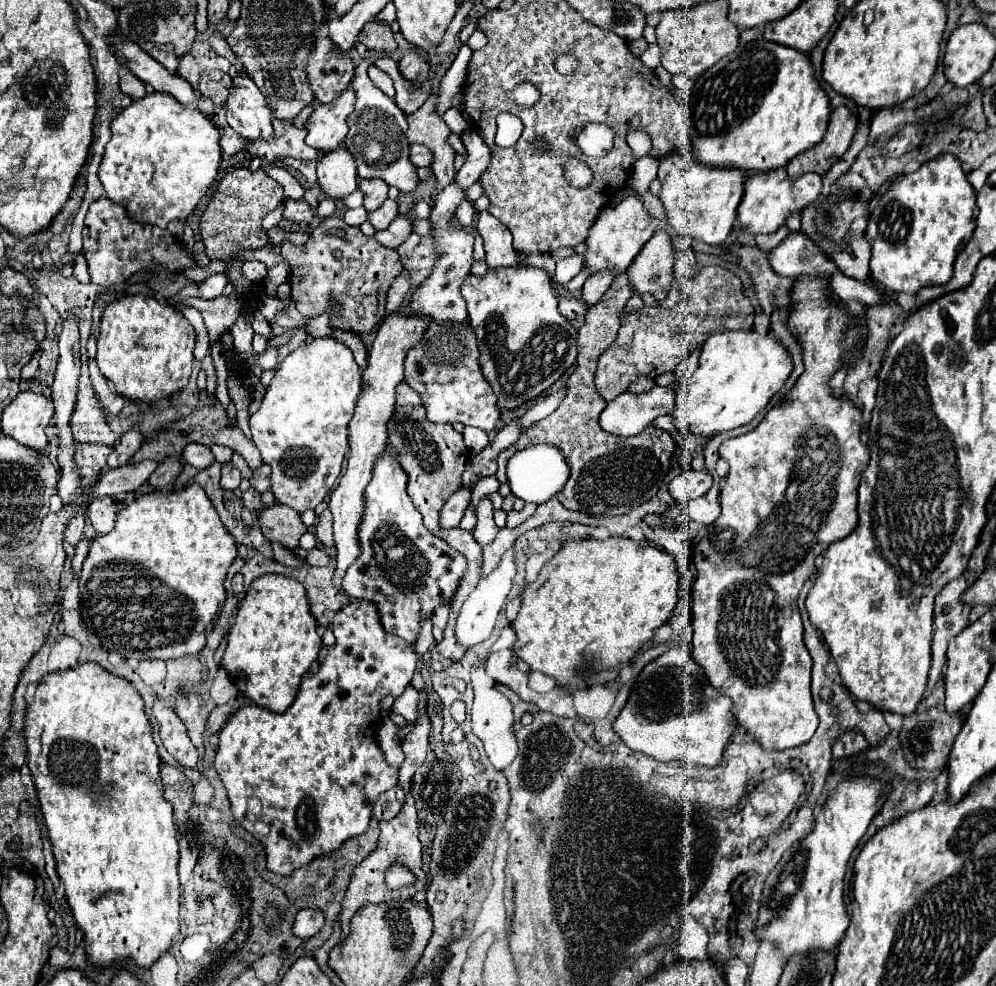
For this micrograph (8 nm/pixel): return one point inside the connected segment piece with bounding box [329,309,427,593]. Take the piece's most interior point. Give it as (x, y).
(367, 435)

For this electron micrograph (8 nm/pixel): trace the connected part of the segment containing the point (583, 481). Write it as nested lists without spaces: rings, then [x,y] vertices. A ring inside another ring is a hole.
[[[619,273],[601,301],[591,307],[583,327],[579,329],[577,367],[567,379],[565,399],[549,417],[525,429],[515,445],[501,451],[497,459],[499,469],[495,473],[499,483],[507,483],[507,461],[517,451],[539,443],[551,443],[559,451],[563,451],[563,455],[567,455],[571,465],[571,475],[565,487],[555,495],[571,511],[581,511],[593,517],[625,515],[657,495],[661,479],[669,471],[671,455],[677,447],[675,439],[659,427],[649,427],[635,437],[615,437],[599,427],[599,413],[605,409],[607,401],[603,401],[595,387],[597,361],[599,355],[607,349],[607,341],[615,341],[619,331],[619,313],[623,311],[631,295],[633,285],[627,279],[627,273]]]

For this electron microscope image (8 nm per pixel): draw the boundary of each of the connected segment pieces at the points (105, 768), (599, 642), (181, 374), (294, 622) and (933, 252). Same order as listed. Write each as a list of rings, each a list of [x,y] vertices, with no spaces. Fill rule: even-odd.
[[[81,663],[67,671],[49,673],[35,691],[33,703],[27,707],[25,713],[25,741],[29,749],[29,769],[33,775],[33,783],[39,797],[39,807],[43,813],[45,827],[49,831],[49,841],[53,845],[53,855],[57,861],[57,873],[65,883],[65,897],[69,907],[73,909],[73,917],[77,929],[83,933],[85,953],[93,967],[107,969],[113,963],[131,961],[139,969],[151,969],[151,965],[167,953],[179,937],[179,877],[177,877],[177,863],[179,863],[179,847],[177,847],[177,829],[173,819],[173,807],[163,797],[163,785],[159,777],[161,759],[157,753],[157,745],[151,739],[151,725],[145,717],[145,705],[139,691],[123,677],[117,677],[103,669],[97,663]]]
[[[609,537],[605,541],[599,539],[583,539],[583,541],[567,541],[559,553],[547,561],[537,577],[535,583],[529,583],[527,589],[523,591],[523,605],[521,611],[517,613],[515,621],[513,621],[513,629],[517,633],[517,643],[515,643],[515,653],[519,659],[523,659],[533,671],[541,671],[549,677],[553,677],[559,685],[567,687],[567,689],[577,689],[577,687],[593,687],[593,685],[603,685],[603,677],[597,677],[601,673],[605,673],[607,669],[613,669],[617,665],[627,665],[631,661],[631,657],[643,647],[643,643],[651,641],[653,631],[657,627],[661,627],[663,623],[667,623],[675,603],[677,603],[677,567],[671,555],[667,555],[665,551],[653,547],[649,541],[631,541],[625,537]]]
[[[143,295],[113,299],[101,317],[97,365],[119,395],[155,401],[181,391],[191,375],[195,331],[181,311]]]
[[[263,575],[251,583],[241,601],[237,619],[227,635],[227,649],[221,663],[245,697],[265,709],[283,713],[293,703],[299,681],[317,659],[321,645],[317,621],[303,587],[291,577]]]
[[[939,155],[923,163],[919,171],[893,179],[889,189],[877,195],[869,213],[865,239],[871,243],[873,249],[871,277],[891,293],[913,293],[913,295],[921,287],[947,283],[953,275],[953,263],[957,253],[971,239],[977,213],[979,209],[975,205],[975,189],[967,181],[955,155]]]

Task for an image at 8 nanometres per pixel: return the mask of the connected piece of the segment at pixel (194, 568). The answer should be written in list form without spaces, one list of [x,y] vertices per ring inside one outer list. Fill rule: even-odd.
[[[193,483],[189,487],[183,487],[179,491],[149,491],[141,495],[139,499],[127,503],[119,513],[115,521],[115,529],[107,535],[97,535],[93,543],[89,545],[89,555],[83,561],[83,569],[79,573],[79,591],[81,591],[81,619],[87,625],[87,629],[101,641],[101,645],[107,651],[115,651],[125,659],[181,659],[187,655],[195,655],[205,647],[205,635],[211,629],[213,619],[217,617],[223,601],[225,601],[225,589],[223,581],[227,577],[227,571],[231,563],[235,561],[237,547],[235,539],[231,539],[231,533],[223,527],[215,507],[211,507],[211,501],[207,499],[201,485]]]

